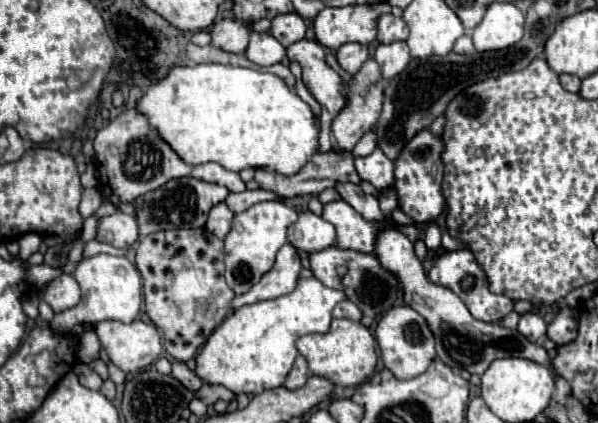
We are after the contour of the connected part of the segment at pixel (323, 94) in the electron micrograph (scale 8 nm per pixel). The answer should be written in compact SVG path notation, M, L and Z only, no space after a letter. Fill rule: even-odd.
M301 39L297 43L293 43L291 47L287 47L287 57L289 61L297 61L303 69L303 83L305 87L309 89L309 93L319 101L321 105L321 115L319 115L319 121L321 121L321 133L319 133L319 153L327 153L329 151L329 137L331 137L331 123L333 119L339 115L339 111L345 107L347 103L347 97L345 95L339 95L339 93L333 93L333 91L347 91L343 87L343 79L327 65L325 61L325 49L317 43L317 41L309 41L309 39ZM341 87L341 89L339 89Z

